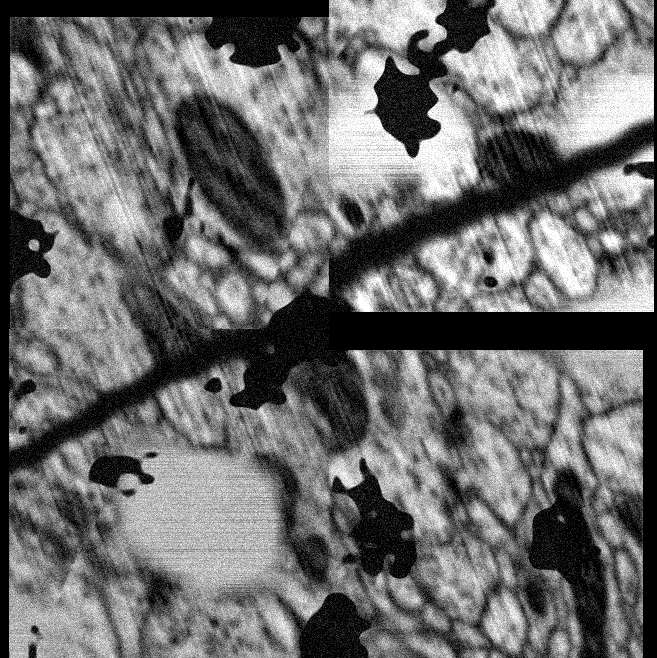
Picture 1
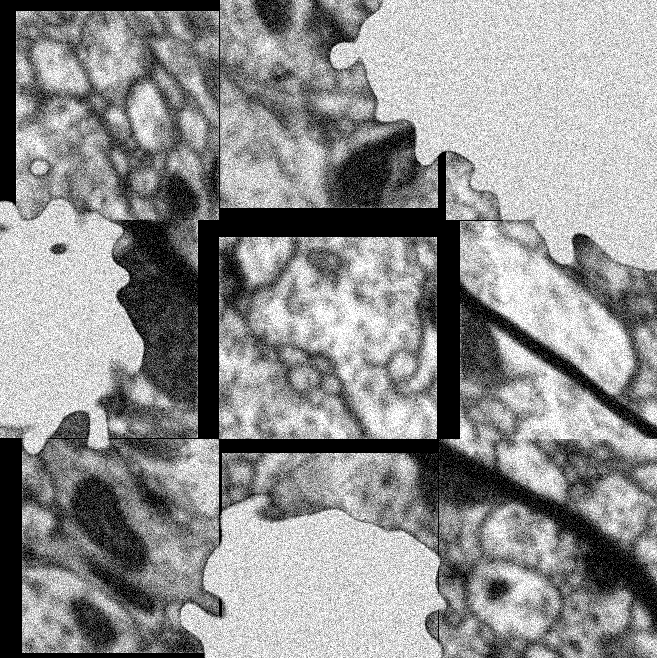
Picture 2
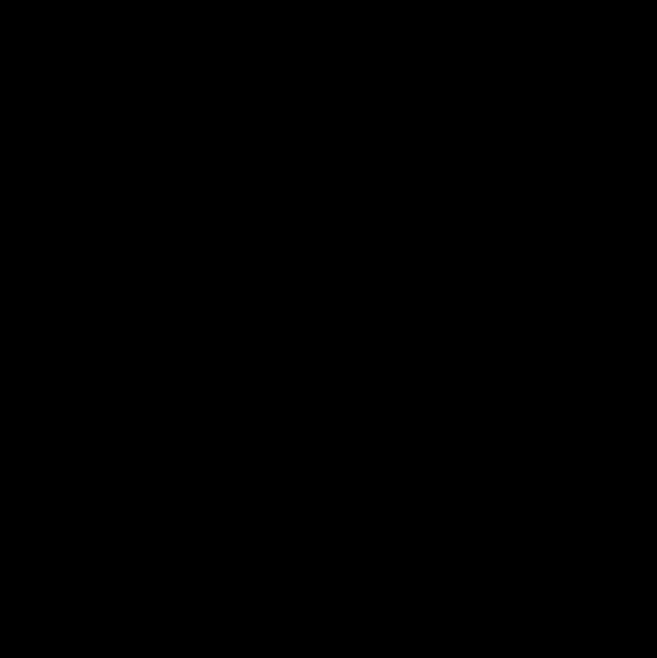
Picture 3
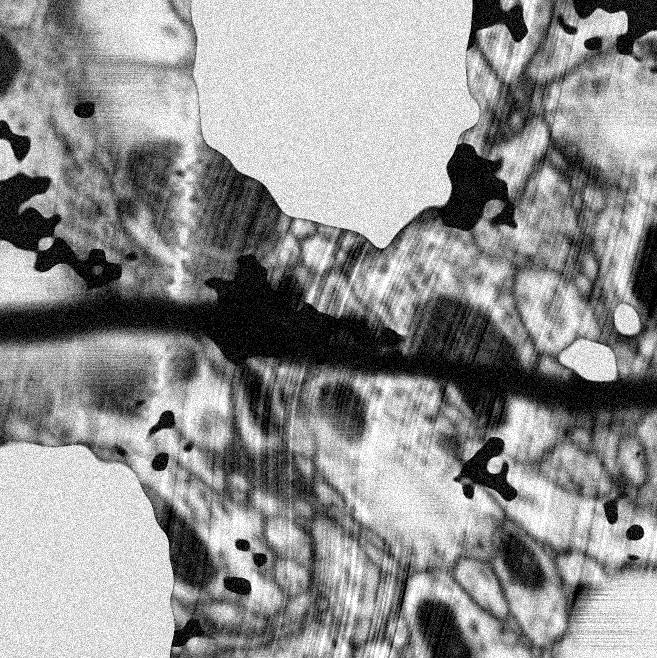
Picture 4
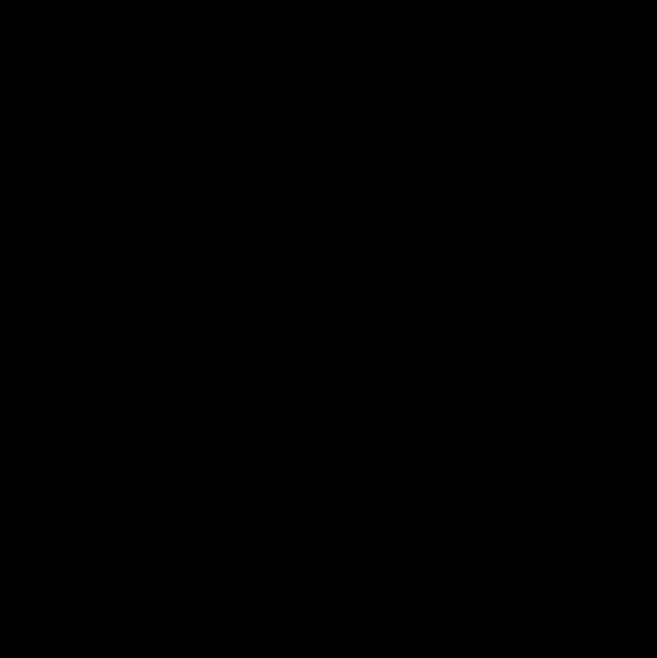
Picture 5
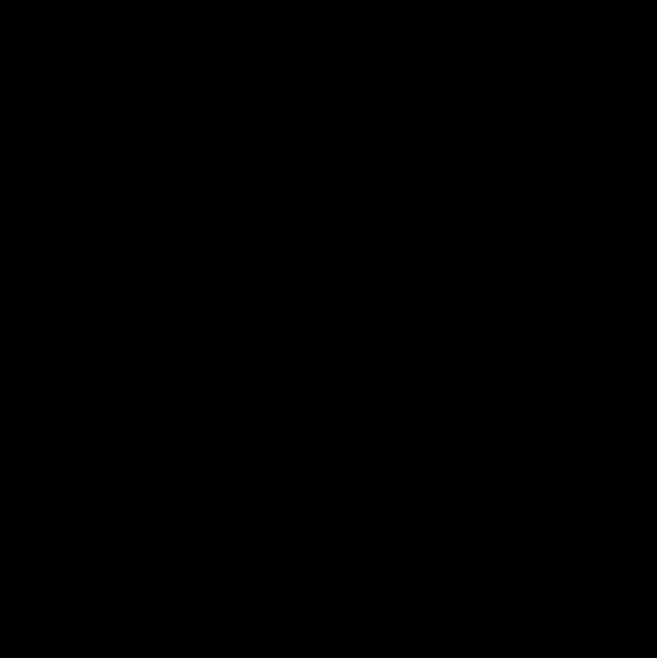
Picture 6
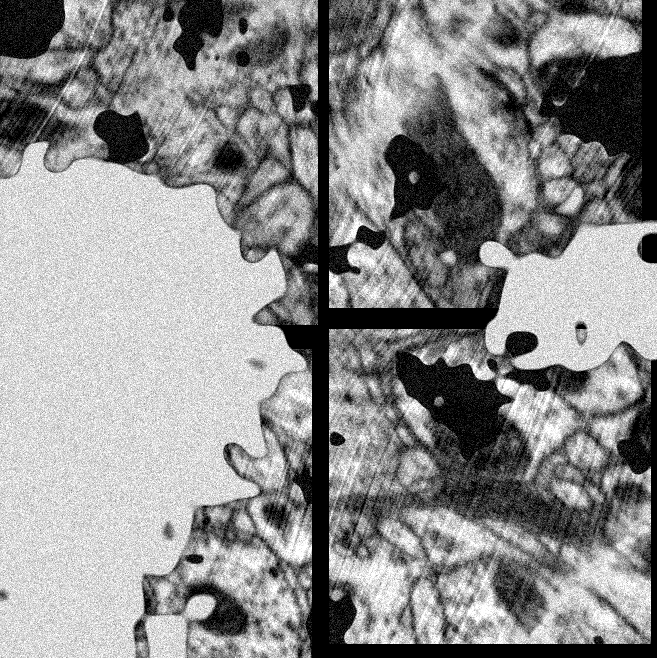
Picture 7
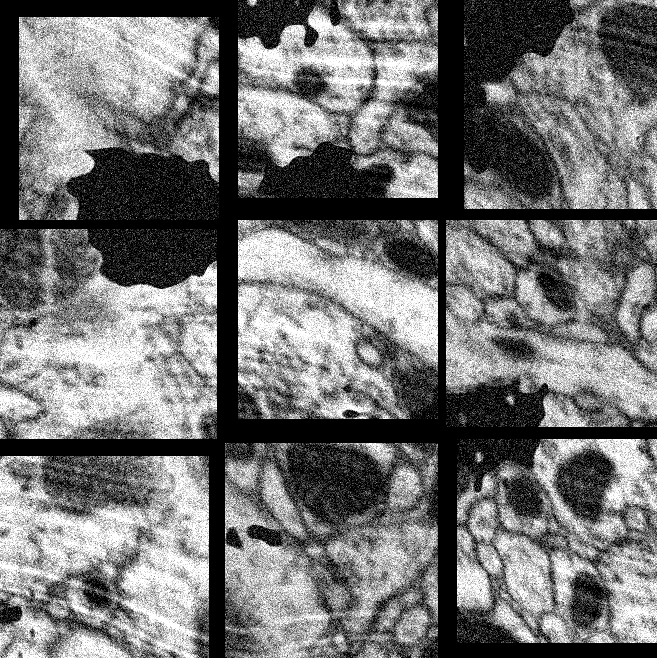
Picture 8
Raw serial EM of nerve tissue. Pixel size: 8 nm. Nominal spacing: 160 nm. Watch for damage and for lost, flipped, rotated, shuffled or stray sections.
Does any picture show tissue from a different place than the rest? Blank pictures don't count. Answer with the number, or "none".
none

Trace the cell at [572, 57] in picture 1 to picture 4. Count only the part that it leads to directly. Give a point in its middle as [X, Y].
[509, 167]

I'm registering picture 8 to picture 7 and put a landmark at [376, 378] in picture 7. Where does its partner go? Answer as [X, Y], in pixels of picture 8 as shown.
[140, 129]

